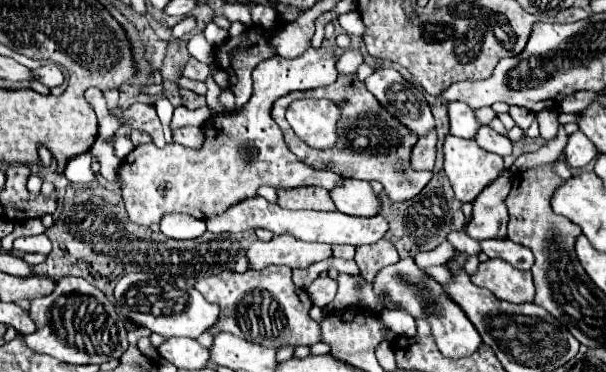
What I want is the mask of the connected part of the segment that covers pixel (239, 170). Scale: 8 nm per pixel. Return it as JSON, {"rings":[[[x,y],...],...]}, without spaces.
{"rings":[[[308,48],[302,56],[286,60],[274,56],[262,60],[254,72],[254,94],[240,112],[224,114],[224,130],[204,126],[202,150],[190,150],[180,144],[156,148],[154,144],[136,146],[122,162],[122,198],[132,222],[140,226],[158,224],[166,214],[190,214],[194,218],[208,218],[226,212],[232,204],[250,198],[264,184],[272,188],[322,186],[332,190],[342,182],[342,176],[330,170],[314,170],[302,164],[286,146],[282,130],[270,118],[272,104],[290,92],[320,88],[336,82],[336,54],[332,48]]]}

